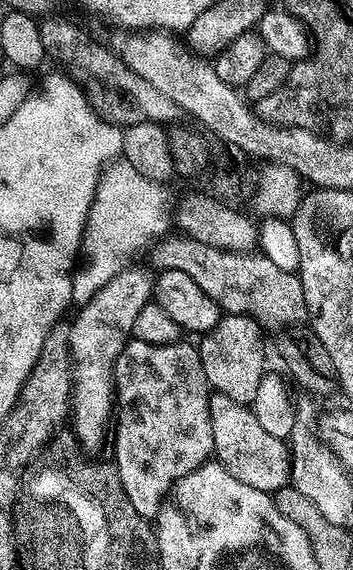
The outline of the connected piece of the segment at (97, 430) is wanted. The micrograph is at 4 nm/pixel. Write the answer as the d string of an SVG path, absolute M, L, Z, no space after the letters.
M128 265L113 277L113 281L109 281L109 285L97 289L93 301L78 308L79 316L69 325L73 358L73 429L89 447L101 444L99 442L106 435L108 438L109 424L113 419L115 362L127 340L132 338L131 330L137 321L137 313L152 302L155 293L156 276L152 268L135 266Z

